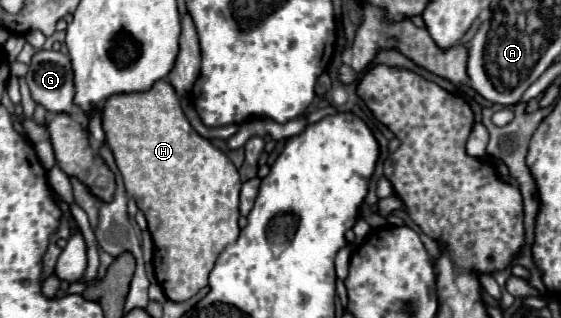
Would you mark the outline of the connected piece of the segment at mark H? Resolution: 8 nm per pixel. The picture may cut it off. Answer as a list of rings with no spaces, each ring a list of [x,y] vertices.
[[[158,80],[146,92],[110,96],[104,102],[102,126],[114,152],[118,170],[122,172],[126,192],[136,200],[136,206],[146,216],[154,242],[152,264],[158,284],[172,302],[184,302],[196,296],[204,286],[208,286],[208,274],[214,268],[218,254],[240,234],[238,196],[242,182],[236,166],[222,150],[218,150],[210,140],[202,138],[190,126],[174,88],[166,80]]]

